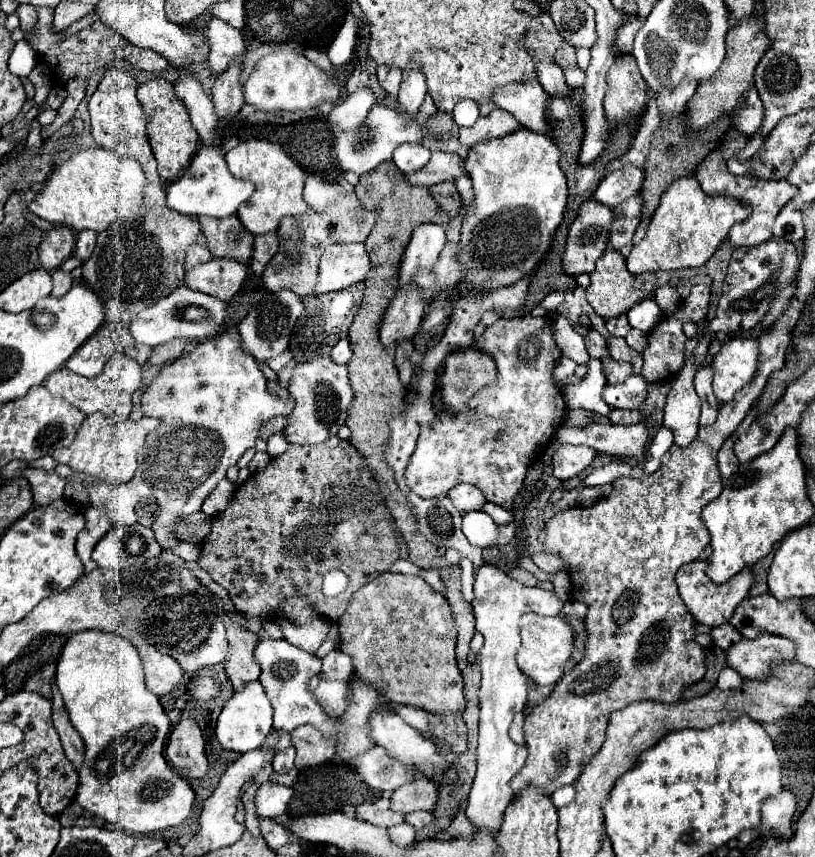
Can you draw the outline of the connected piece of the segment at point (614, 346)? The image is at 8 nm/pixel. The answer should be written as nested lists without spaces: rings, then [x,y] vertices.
[[[614,337],[608,339],[608,349],[610,349],[610,357],[616,361],[632,361],[640,355],[638,351],[630,349],[624,339],[614,339]]]

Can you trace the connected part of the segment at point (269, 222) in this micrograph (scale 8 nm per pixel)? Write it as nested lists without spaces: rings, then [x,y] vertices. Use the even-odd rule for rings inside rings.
[[[264,139],[242,141],[238,147],[226,153],[226,163],[234,177],[250,179],[256,185],[256,191],[252,193],[252,197],[238,207],[238,217],[252,235],[264,235],[264,233],[276,231],[280,219],[286,215],[306,213],[308,205],[302,199],[306,173],[300,169],[296,161],[292,161],[284,153],[284,149],[278,143],[264,141]]]

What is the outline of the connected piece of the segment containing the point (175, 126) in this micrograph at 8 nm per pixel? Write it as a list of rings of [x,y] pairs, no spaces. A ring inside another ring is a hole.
[[[152,79],[140,85],[138,89],[138,101],[142,101],[142,107],[148,115],[148,139],[154,151],[154,157],[158,161],[158,175],[172,183],[188,169],[196,149],[198,149],[198,133],[190,123],[188,111],[182,105],[180,97],[174,93],[174,87],[166,79]]]

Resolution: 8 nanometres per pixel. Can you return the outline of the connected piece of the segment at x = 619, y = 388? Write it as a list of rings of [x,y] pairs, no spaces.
[[[630,375],[624,383],[618,385],[606,385],[602,391],[604,401],[610,407],[618,409],[642,409],[644,401],[648,397],[648,381],[644,381],[642,375]]]

